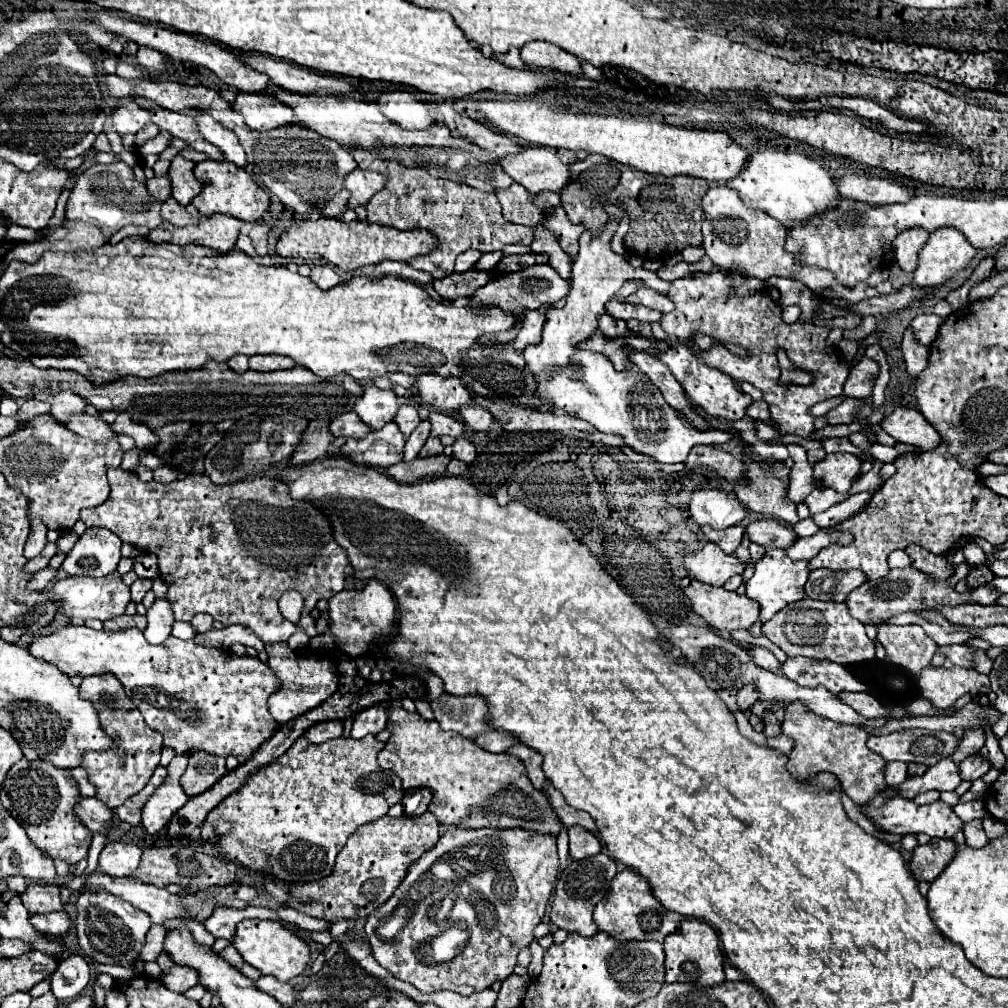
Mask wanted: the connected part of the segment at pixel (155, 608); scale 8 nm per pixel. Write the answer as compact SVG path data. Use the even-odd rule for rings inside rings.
M156 599L154 605L146 613L146 619L148 619L148 625L144 629L144 637L152 645L164 643L166 637L170 635L170 631L172 631L172 623L174 623L172 609L170 609L168 601L166 599Z

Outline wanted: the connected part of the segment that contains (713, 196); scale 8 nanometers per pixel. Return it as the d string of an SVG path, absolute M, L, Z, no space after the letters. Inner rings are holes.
M714 185L710 191L702 197L702 209L706 215L704 221L704 243L702 247L706 249L706 255L722 269L732 271L732 273L744 273L746 277L756 277L760 281L768 281L770 277L794 277L798 281L804 281L816 295L822 295L826 289L834 291L834 297L844 297L852 303L862 301L864 297L874 297L874 295L886 295L894 293L894 287L886 281L878 287L870 285L856 285L854 289L848 289L834 281L832 273L816 267L798 267L794 263L794 257L784 251L784 241L786 241L786 227L780 225L780 221L768 217L764 211L750 209L742 205L738 193L734 189L728 189L724 185Z

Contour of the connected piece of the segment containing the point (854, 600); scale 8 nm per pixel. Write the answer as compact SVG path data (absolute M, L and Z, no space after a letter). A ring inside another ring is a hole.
M906 567L906 569L892 569L888 573L888 577L882 577L880 581L866 581L858 589L854 589L846 599L846 607L848 607L848 613L852 617L862 621L864 625L876 627L876 625L888 621L890 617L894 617L898 613L906 613L906 611L916 613L916 611L922 611L922 609L938 609L938 607L946 607L946 605L960 605L960 603L966 603L966 601L974 601L974 603L982 603L982 605L994 605L994 601L998 597L1000 597L1000 593L994 591L990 585L976 587L972 591L972 595L960 595L956 589L948 587L946 581L936 583L928 575L924 575L922 571L918 571L914 567Z

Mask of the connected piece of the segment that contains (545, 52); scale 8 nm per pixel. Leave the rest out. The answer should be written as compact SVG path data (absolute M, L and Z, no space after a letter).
M532 41L520 49L520 57L530 65L538 69L548 71L560 71L566 75L584 75L582 61L574 57L572 53L566 53L558 45L546 43L546 41Z

